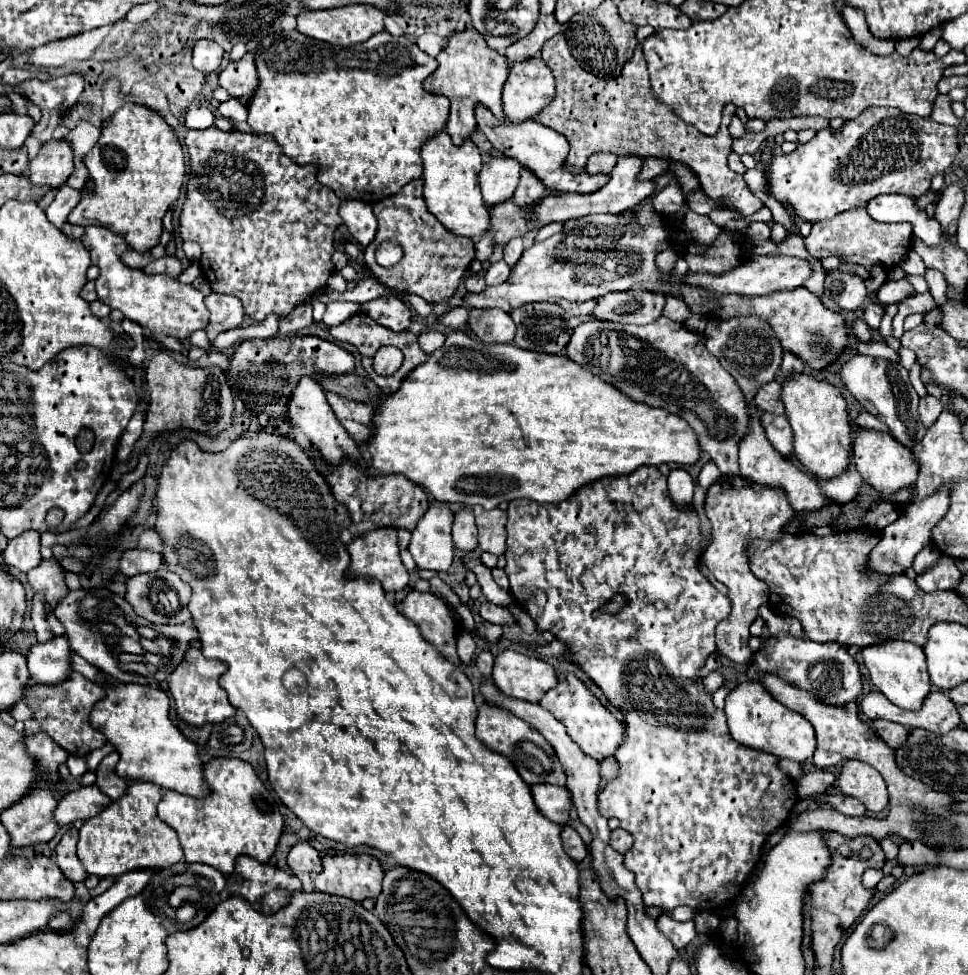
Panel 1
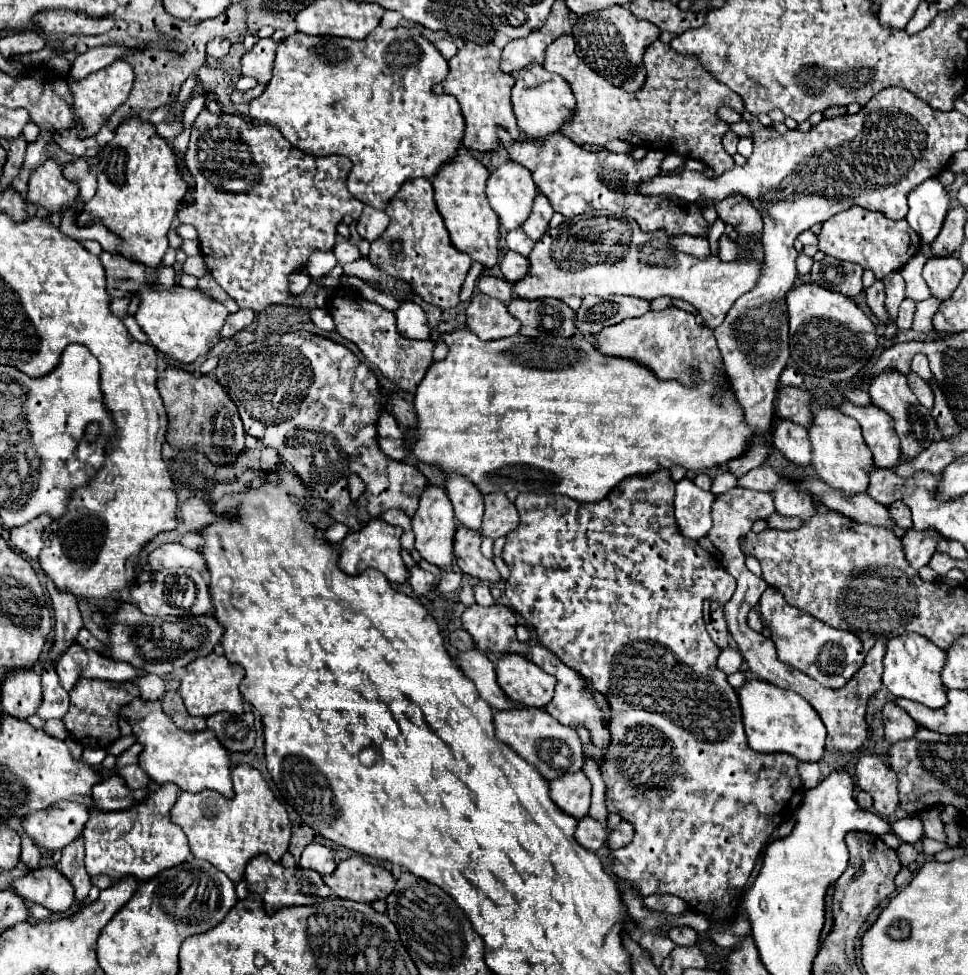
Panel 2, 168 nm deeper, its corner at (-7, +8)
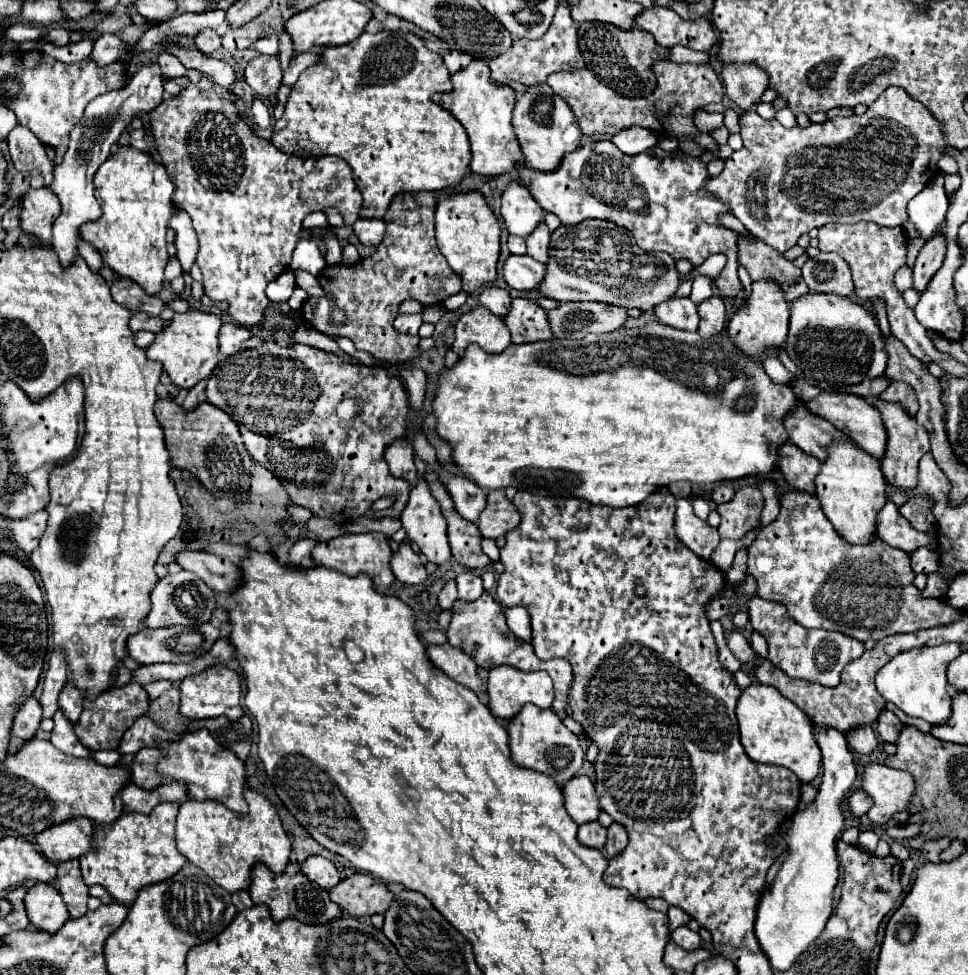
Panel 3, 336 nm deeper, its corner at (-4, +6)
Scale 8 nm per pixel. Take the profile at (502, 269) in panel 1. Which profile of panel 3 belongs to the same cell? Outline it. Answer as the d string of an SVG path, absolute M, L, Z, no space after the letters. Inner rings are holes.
M510 255L504 265L504 279L508 287L518 291L536 289L546 273L546 265L532 259L530 255Z

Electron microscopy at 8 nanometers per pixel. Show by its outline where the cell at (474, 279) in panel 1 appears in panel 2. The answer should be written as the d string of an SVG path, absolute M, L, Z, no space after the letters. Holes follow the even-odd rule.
M481 275L477 279L477 287L481 293L489 295L489 297L495 297L499 301L509 301L513 297L513 285L501 277L493 277L493 275Z

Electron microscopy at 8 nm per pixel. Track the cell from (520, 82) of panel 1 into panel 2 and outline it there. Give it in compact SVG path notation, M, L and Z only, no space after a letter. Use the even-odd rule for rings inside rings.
M537 63L523 67L519 71L513 93L511 93L511 101L513 101L517 125L529 139L557 133L561 129L561 123L569 119L569 115L573 113L573 103L575 103L573 93L567 87L565 79L561 79L557 73L551 73L543 65L537 65Z

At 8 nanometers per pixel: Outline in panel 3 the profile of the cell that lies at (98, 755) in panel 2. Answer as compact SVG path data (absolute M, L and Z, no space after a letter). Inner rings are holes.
M94 751L92 753L92 759L96 759L98 763L104 763L104 765L116 765L120 761L122 753L120 751Z

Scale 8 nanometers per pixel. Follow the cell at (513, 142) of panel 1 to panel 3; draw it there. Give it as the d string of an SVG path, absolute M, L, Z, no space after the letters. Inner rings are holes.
M594 141L590 143L590 147L584 145L568 153L566 161L562 161L560 169L556 169L554 173L534 173L530 167L520 167L518 171L522 183L540 203L540 207L560 217L564 225L576 225L584 219L606 219L616 223L618 227L628 229L644 251L664 251L674 259L688 259L692 267L702 265L704 259L714 253L724 253L728 261L714 283L720 289L722 297L736 297L740 293L742 283L738 279L738 235L720 223L720 215L730 213L730 207L722 203L720 197L704 189L710 173L700 157L692 157L684 151L666 153L658 145L646 149L646 153L626 157L620 149L614 149L612 141Z

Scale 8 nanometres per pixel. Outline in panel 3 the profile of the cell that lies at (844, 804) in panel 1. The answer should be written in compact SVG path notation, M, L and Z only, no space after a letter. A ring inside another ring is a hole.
M856 789L854 793L850 793L848 797L848 809L854 817L862 817L864 813L868 813L868 809L872 807L872 797L864 791L864 789Z

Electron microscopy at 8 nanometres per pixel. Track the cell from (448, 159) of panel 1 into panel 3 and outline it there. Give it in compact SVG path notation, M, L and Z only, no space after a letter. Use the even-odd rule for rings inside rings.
M478 193L444 197L436 209L438 249L446 257L450 269L462 279L462 291L472 293L484 283L496 281L496 265L500 257L500 223Z

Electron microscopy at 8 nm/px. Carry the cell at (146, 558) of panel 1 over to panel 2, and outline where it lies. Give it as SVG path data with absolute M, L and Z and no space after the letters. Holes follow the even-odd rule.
M165 543L149 553L147 563L155 571L163 569L179 569L179 567L191 567L197 571L205 569L205 561L197 551L191 551L179 543Z

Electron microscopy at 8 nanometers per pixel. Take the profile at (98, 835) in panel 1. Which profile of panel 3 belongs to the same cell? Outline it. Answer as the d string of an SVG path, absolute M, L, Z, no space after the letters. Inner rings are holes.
M158 805L154 813L124 813L110 825L94 825L94 841L90 853L80 859L84 883L88 887L102 885L114 901L132 905L138 891L146 885L154 885L174 877L186 859L176 849L174 827L180 805Z

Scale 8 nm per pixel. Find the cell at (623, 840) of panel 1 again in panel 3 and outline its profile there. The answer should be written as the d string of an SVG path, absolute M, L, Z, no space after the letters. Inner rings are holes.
M612 823L608 827L608 841L604 845L604 857L610 859L610 857L616 857L618 853L622 853L628 845L628 833L622 825L618 823Z

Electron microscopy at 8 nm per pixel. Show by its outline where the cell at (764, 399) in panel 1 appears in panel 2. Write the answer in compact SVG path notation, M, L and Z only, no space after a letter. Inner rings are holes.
M781 387L777 391L777 417L791 419L797 425L809 427L809 393L801 387Z

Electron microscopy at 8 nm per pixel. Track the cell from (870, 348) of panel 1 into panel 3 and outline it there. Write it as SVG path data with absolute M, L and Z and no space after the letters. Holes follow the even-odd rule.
M892 381L890 387L878 395L878 399L890 401L890 403L900 403L904 407L904 411L912 417L918 413L916 393L910 385L902 385L902 381Z

